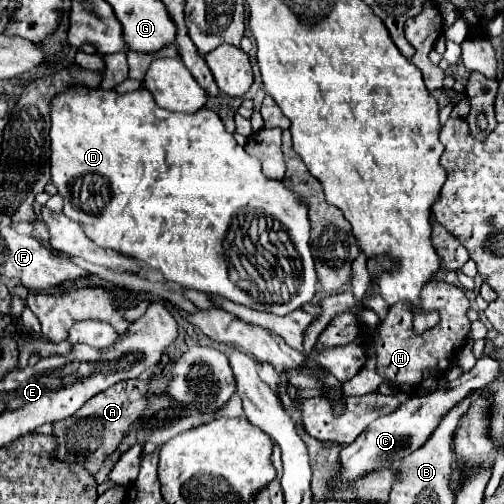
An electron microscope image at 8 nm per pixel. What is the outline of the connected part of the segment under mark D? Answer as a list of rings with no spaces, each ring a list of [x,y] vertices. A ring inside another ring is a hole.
[[[70,84],[64,88],[64,92],[54,96],[50,104],[50,118],[52,182],[58,188],[58,194],[64,198],[62,212],[70,220],[78,222],[94,244],[134,256],[138,262],[160,270],[168,282],[174,282],[180,288],[218,294],[250,308],[270,308],[274,314],[288,314],[314,298],[316,272],[308,244],[310,224],[302,200],[294,196],[282,182],[270,180],[262,174],[258,160],[248,156],[246,150],[236,144],[234,136],[226,132],[220,116],[214,110],[200,108],[194,114],[170,112],[160,108],[146,88],[120,94],[114,88],[102,90],[88,88],[84,84]],[[246,208],[262,210],[280,220],[282,228],[286,228],[302,260],[302,276],[298,276],[298,292],[294,294],[300,294],[302,288],[310,288],[304,292],[306,296],[286,296],[286,300],[278,300],[274,304],[258,304],[250,292],[242,292],[242,288],[230,282],[222,240],[230,220]]]

